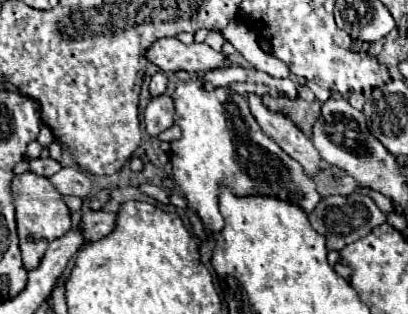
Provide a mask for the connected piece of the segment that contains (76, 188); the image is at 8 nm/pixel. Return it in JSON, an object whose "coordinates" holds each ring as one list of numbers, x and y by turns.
{"coordinates":[[62,168,60,172,56,172,50,178,50,182,54,184,54,188,62,196,78,196,78,198,84,198,92,190,90,176,84,174,84,172,80,172,80,170,74,170,74,168]]}

